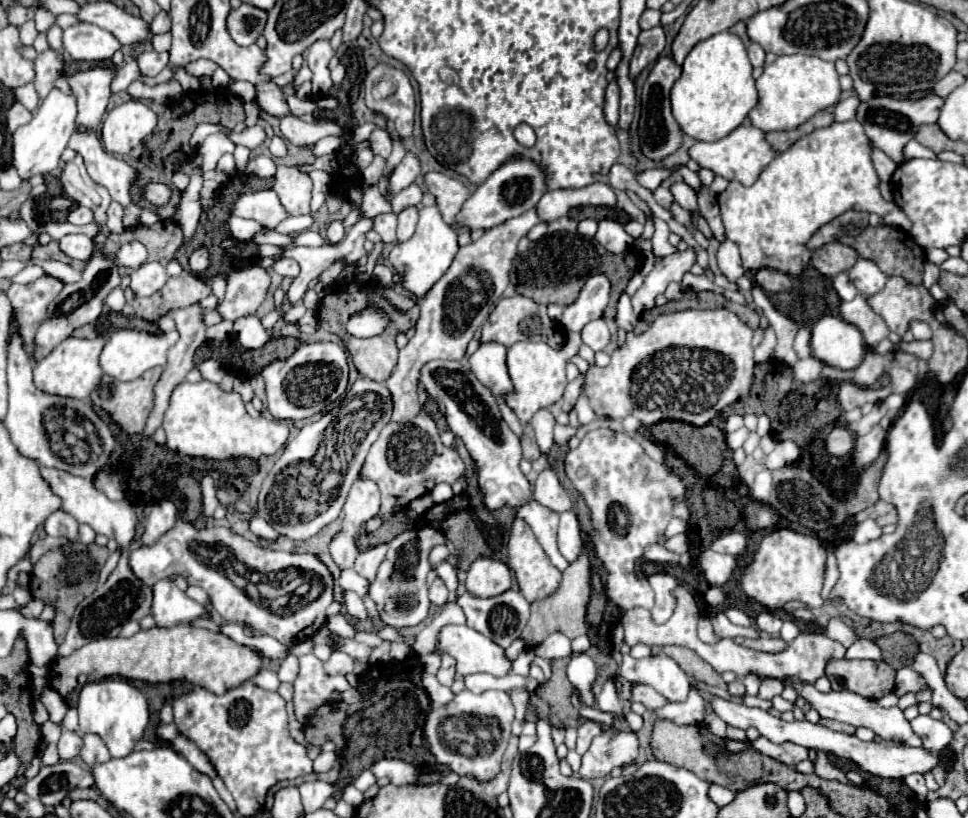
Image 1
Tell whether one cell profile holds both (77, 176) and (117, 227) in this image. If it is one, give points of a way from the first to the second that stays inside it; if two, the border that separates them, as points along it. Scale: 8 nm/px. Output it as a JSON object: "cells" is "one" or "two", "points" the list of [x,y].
{"cells":"two","points":[[105,225],[107,220],[106,212],[108,211],[110,202],[112,200]]}

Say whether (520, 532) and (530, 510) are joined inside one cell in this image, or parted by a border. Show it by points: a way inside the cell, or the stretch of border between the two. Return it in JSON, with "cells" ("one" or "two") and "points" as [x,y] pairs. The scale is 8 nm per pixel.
{"cells":"two","points":[[515,517],[524,519],[531,526],[539,545],[541,545],[547,557],[549,557],[551,563],[562,572]]}

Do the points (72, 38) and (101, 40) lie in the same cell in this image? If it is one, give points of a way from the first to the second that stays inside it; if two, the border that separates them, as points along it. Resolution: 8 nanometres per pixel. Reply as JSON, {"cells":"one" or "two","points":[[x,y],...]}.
{"cells":"one","points":[[86,47]]}

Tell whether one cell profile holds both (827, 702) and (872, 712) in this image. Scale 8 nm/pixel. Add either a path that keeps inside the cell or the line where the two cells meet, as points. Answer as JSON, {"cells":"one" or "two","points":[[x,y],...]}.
{"cells":"one","points":[[849,712]]}

